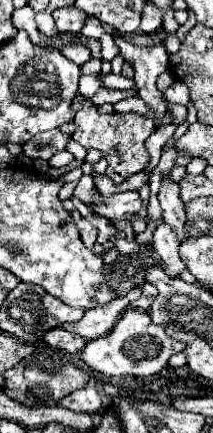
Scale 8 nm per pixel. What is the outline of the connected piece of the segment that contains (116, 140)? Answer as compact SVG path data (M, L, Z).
M76 96L70 108L74 110L74 124L76 124L72 140L82 144L84 148L98 148L102 156L108 160L106 176L112 178L116 184L128 178L130 174L142 172L150 164L150 152L144 146L144 140L154 132L154 124L150 118L140 116L136 112L102 114L98 112L98 106L84 96Z

